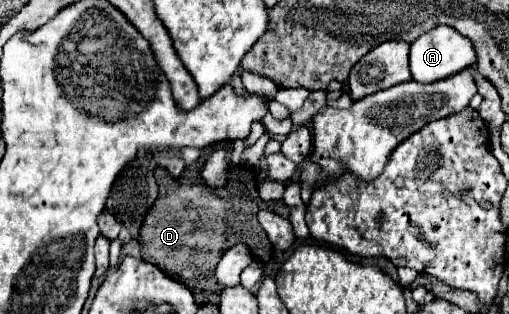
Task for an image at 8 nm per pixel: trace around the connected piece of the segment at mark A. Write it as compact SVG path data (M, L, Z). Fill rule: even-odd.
M446 25L426 31L410 45L410 71L412 71L412 79L418 83L434 83L434 81L452 77L454 73L460 73L472 67L474 63L476 63L476 53L472 43L456 29Z

